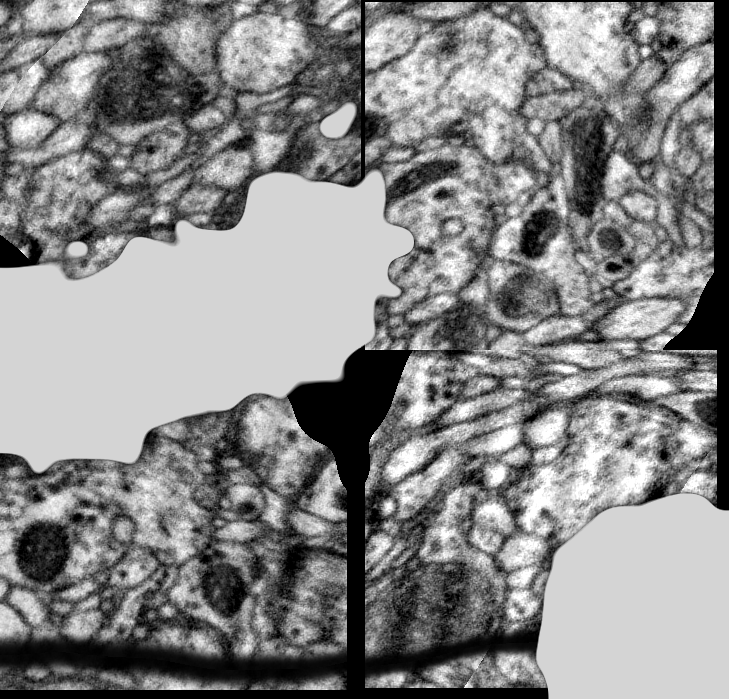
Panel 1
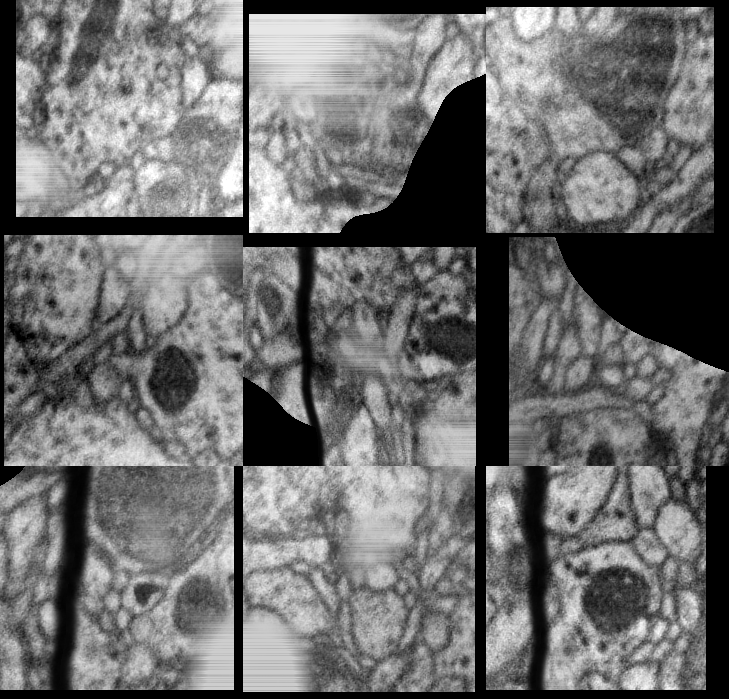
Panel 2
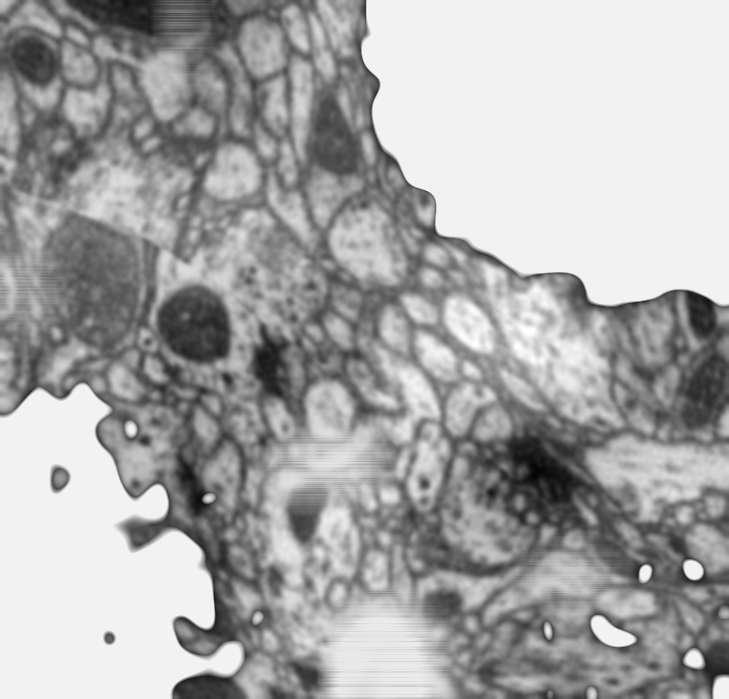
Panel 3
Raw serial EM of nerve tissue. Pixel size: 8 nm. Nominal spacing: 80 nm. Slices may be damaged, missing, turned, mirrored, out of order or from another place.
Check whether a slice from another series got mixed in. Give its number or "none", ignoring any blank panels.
none

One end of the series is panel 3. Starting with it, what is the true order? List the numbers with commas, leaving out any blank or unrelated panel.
3, 1, 2

